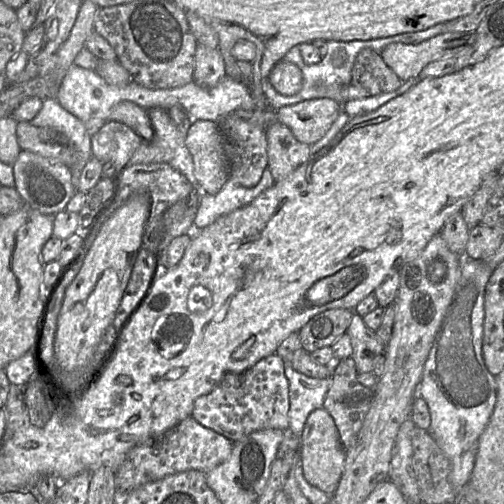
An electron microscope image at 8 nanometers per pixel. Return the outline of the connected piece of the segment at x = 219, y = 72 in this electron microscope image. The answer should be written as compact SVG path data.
M197 44L193 82L202 88L212 88L226 75L224 60L219 50Z

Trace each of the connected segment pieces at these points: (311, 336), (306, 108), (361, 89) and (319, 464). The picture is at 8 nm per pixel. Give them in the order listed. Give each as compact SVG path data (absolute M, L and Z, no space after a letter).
M333 308L312 317L298 331L302 348L309 353L333 343L346 333L354 310Z
M317 98L277 109L275 120L287 126L299 142L312 145L324 137L340 111L337 101Z
M364 48L355 59L352 77L346 87L346 101L393 92L402 83L398 75L385 63L381 53Z
M324 408L312 411L305 422L299 448L300 465L305 479L330 495L337 489L344 472L346 450L332 416Z

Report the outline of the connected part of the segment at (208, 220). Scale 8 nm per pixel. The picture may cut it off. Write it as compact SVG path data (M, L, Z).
M267 167L254 187L243 187L234 178L229 178L217 194L209 195L201 192L193 221L194 231L200 231L220 217L248 205L274 183L273 176Z

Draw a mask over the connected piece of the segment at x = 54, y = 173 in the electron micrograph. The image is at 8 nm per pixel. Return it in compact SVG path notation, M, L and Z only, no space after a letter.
M21 150L12 167L16 190L26 205L43 214L55 215L64 211L68 202L76 193L71 170L61 162L47 159L27 150Z

